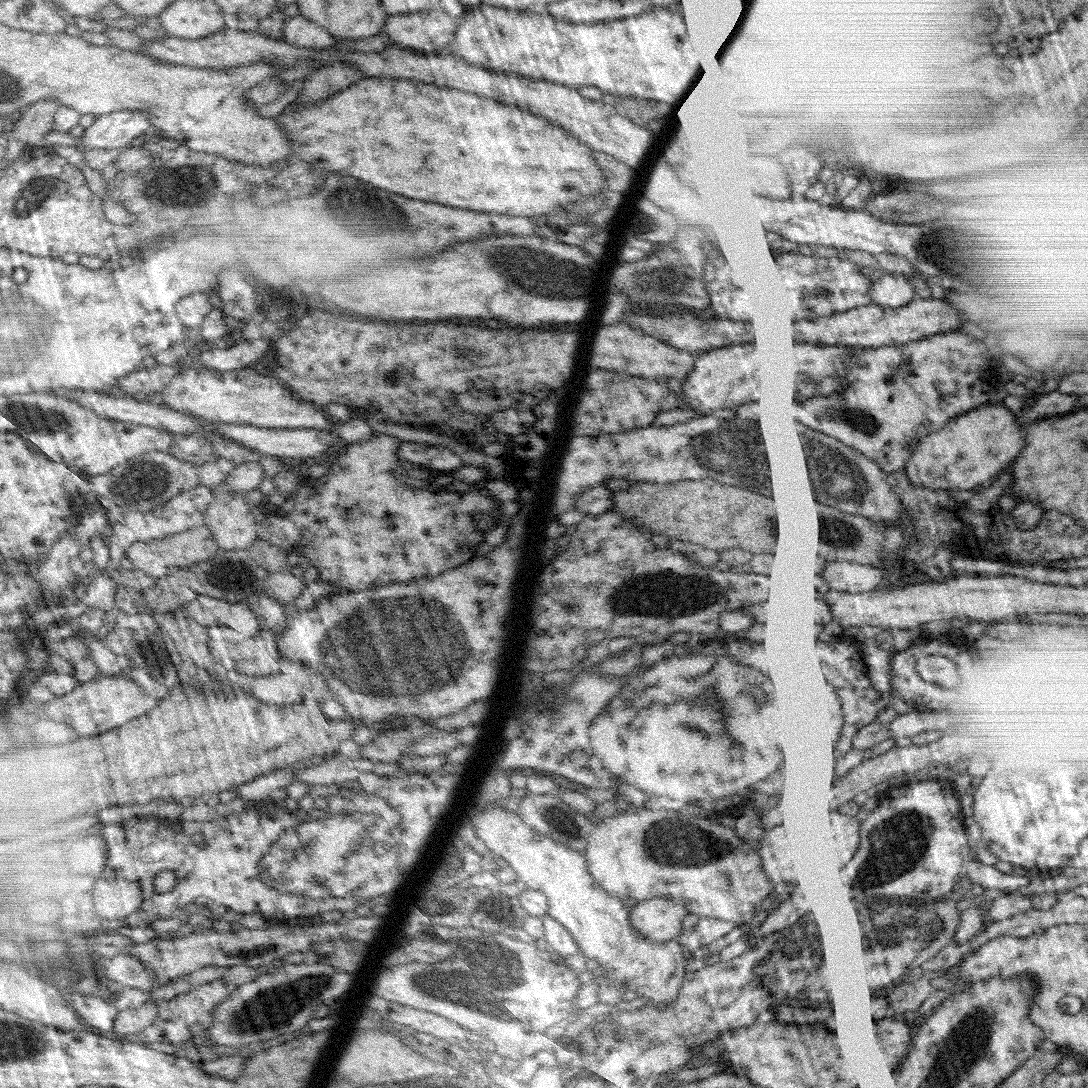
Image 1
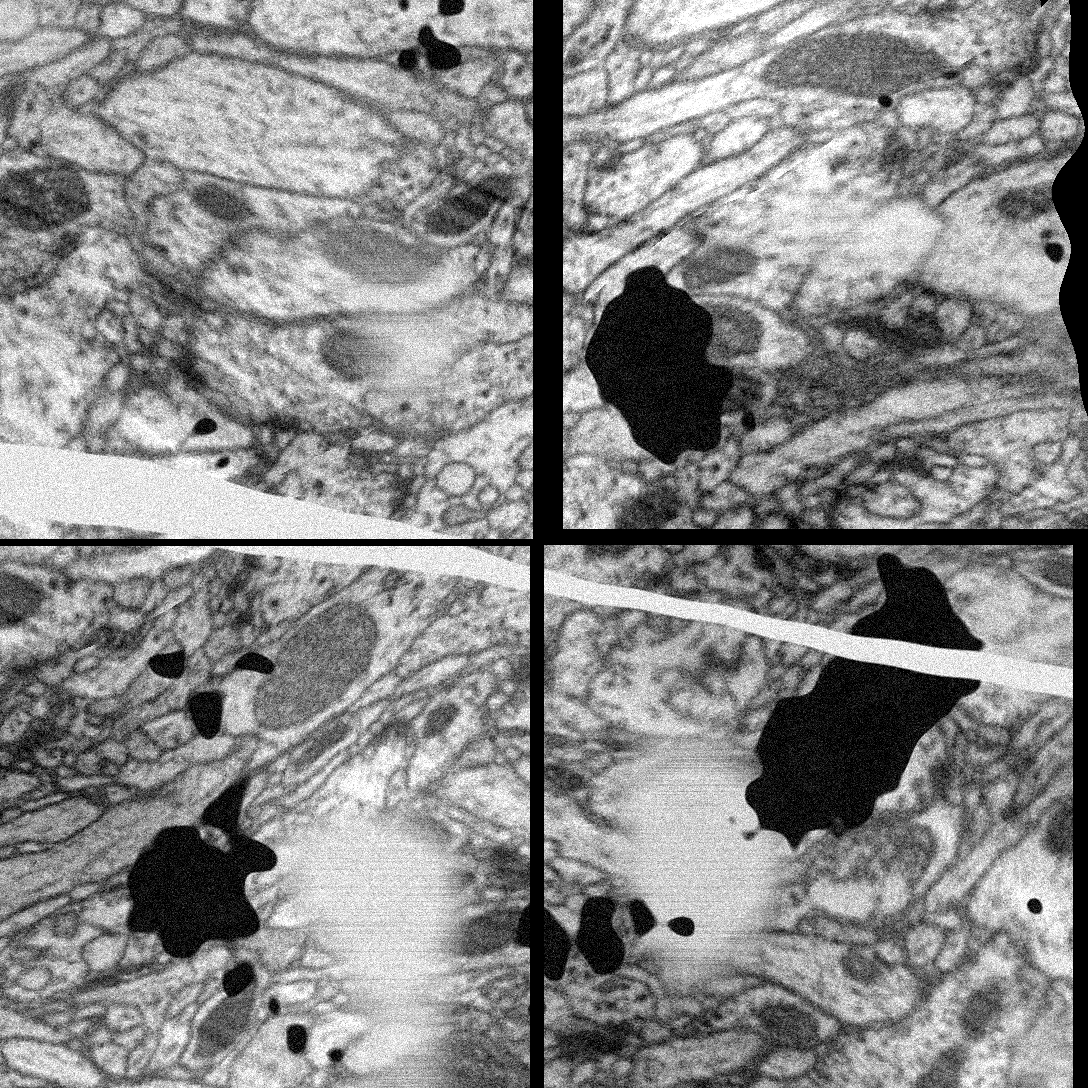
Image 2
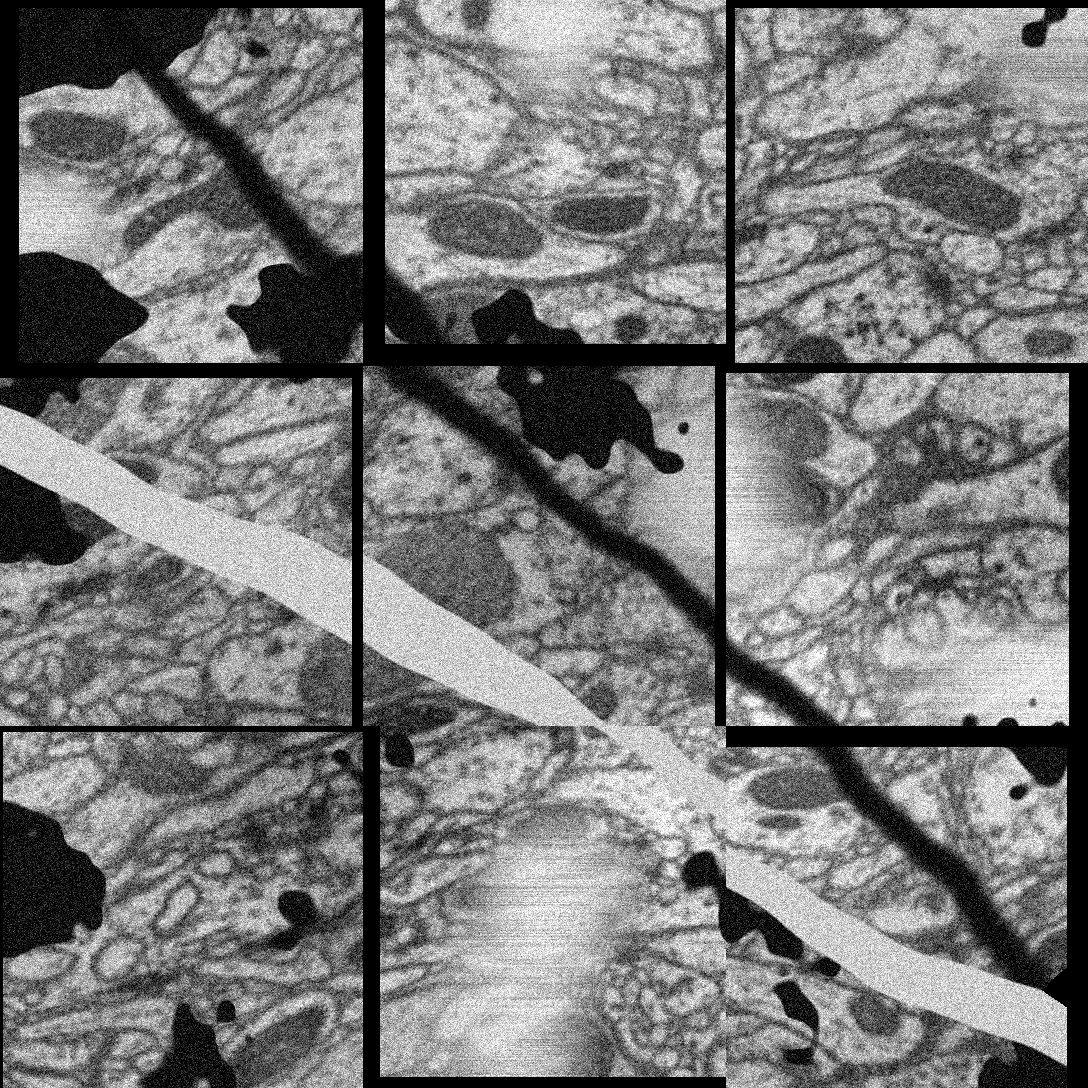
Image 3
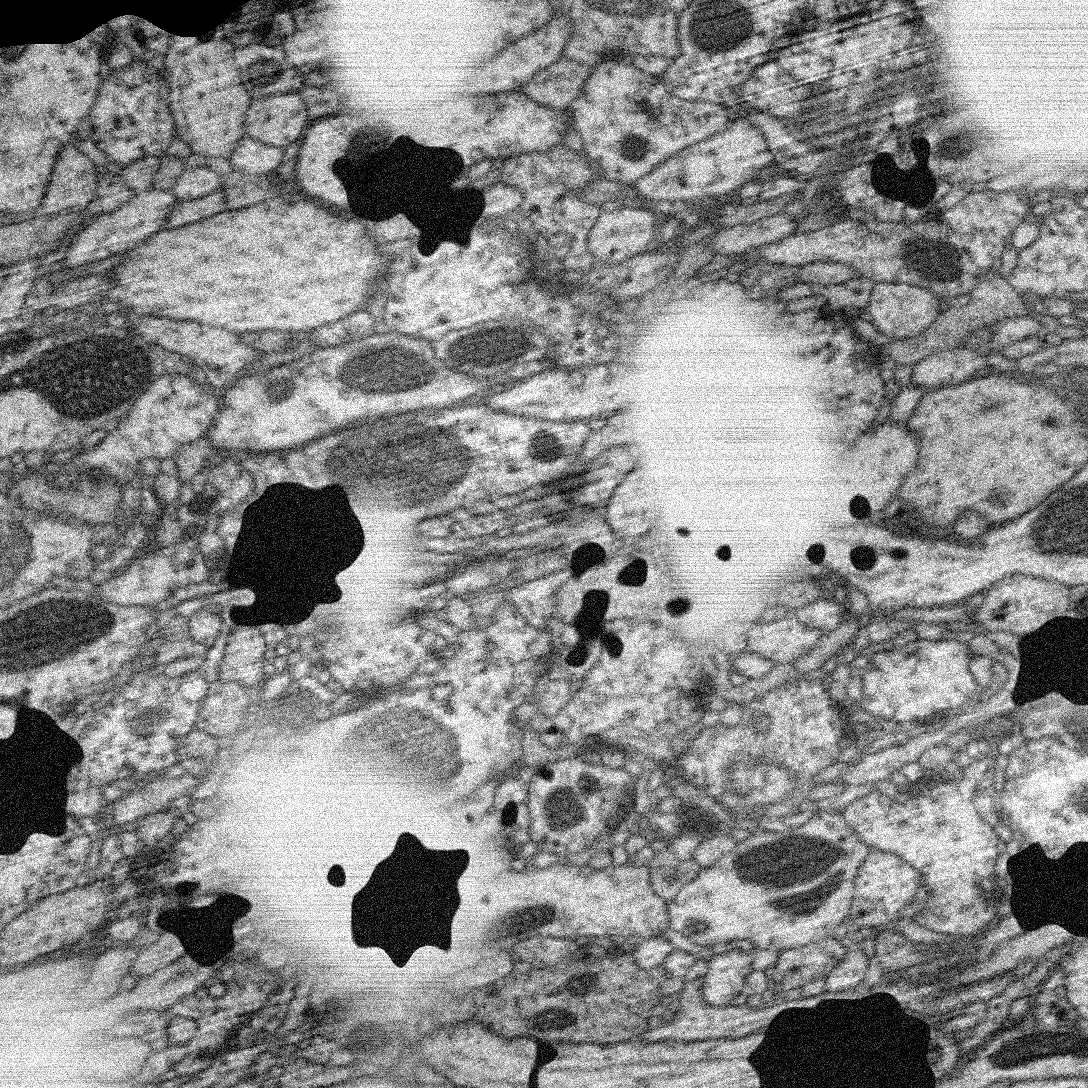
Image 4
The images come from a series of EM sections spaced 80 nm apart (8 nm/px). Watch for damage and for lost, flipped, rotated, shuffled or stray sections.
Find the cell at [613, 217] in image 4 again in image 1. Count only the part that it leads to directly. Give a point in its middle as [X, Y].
[765, 177]

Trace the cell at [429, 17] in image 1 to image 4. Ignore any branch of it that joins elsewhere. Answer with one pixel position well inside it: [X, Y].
[251, 157]

